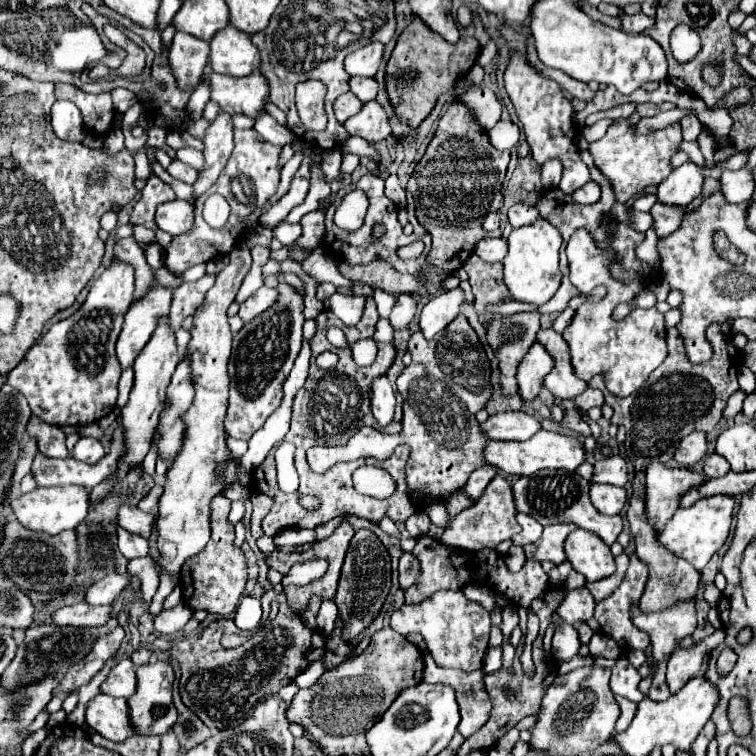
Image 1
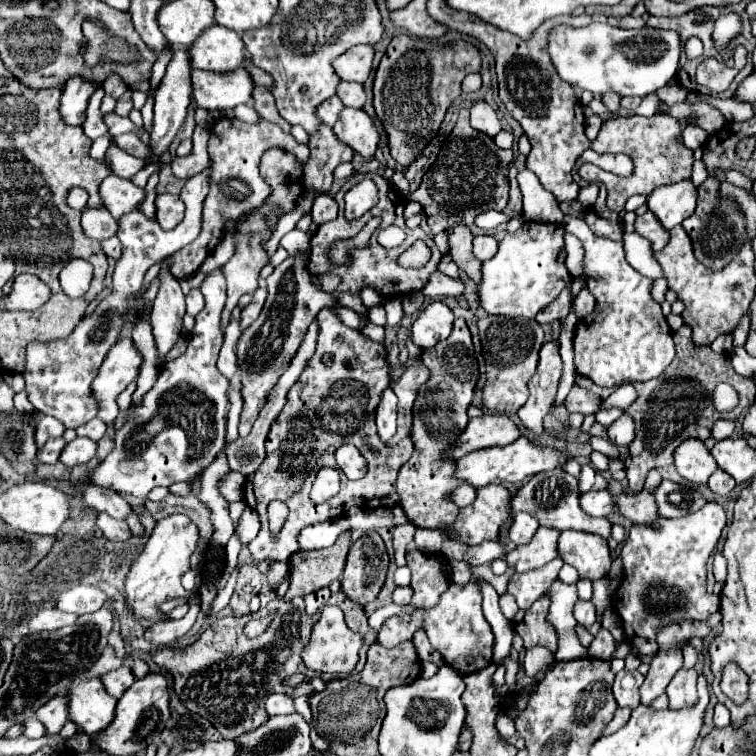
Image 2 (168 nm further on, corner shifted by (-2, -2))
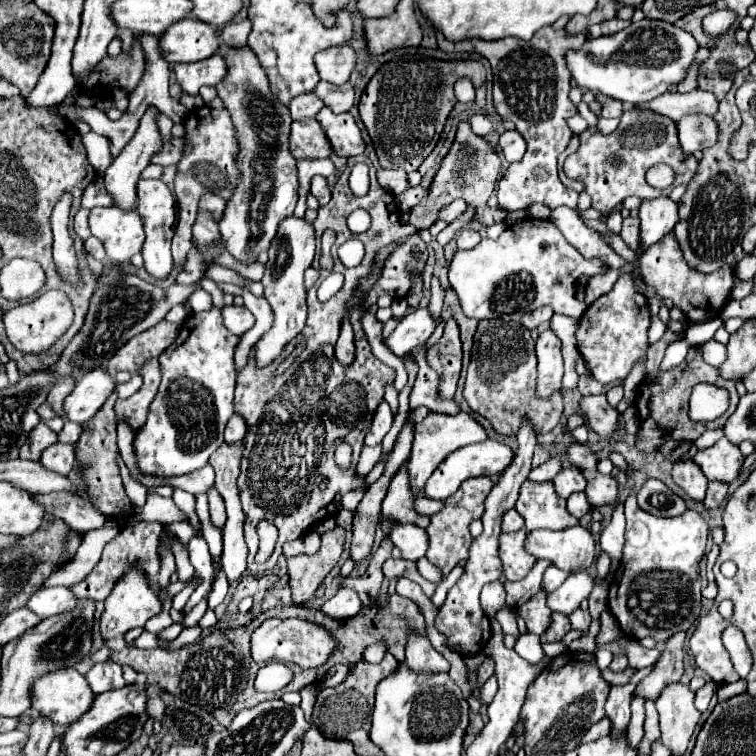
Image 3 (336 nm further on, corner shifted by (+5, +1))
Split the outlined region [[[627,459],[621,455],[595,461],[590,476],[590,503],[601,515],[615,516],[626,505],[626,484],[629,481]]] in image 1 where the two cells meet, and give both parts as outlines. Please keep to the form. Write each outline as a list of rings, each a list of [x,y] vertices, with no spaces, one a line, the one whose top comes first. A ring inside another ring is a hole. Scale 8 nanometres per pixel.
[[[621,455],[607,456],[595,461],[593,475],[590,476],[590,484],[608,484],[625,487],[629,481],[627,459]]]
[[[590,484],[589,498],[601,515],[615,516],[626,505],[628,494],[625,487],[608,484]]]

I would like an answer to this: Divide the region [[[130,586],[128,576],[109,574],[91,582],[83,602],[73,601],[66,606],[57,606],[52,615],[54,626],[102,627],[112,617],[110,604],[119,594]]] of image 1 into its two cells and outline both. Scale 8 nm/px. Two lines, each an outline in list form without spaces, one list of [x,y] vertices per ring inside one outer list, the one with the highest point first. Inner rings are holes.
[[[106,575],[103,579],[91,582],[88,585],[84,591],[83,602],[89,606],[110,605],[128,586],[130,586],[130,582],[127,575]]]
[[[73,601],[66,606],[57,606],[56,610],[52,615],[54,626],[102,627],[112,617],[110,605],[89,606]]]

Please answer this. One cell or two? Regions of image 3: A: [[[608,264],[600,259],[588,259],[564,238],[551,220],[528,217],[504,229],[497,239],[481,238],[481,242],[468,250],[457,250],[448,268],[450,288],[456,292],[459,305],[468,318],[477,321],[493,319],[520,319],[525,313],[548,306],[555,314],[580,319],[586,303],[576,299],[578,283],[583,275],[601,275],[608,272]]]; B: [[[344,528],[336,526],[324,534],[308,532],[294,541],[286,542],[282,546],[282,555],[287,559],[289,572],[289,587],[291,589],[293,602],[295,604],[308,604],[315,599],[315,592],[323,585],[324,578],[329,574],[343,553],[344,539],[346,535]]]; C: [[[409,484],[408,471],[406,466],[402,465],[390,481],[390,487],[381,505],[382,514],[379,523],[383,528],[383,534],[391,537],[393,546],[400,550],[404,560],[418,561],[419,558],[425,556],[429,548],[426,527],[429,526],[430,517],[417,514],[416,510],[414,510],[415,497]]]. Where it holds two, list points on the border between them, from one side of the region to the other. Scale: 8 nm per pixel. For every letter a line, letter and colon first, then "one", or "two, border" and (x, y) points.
A: one
B: two, border (321, 535), (319, 548), (314, 553), (310, 555), (298, 553), (287, 559)
C: two, border (425, 529), (414, 523), (395, 522), (390, 527), (390, 535)

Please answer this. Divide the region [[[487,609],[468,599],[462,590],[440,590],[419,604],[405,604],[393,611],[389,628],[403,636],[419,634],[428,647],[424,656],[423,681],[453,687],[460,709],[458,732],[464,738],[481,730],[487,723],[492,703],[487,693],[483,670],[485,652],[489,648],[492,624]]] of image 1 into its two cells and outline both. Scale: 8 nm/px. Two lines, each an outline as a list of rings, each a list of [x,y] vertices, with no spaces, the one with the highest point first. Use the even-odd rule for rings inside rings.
[[[440,590],[419,604],[405,604],[393,611],[389,628],[403,636],[419,634],[428,647],[428,654],[437,665],[462,671],[483,670],[485,652],[489,648],[492,624],[487,609],[468,599],[462,590]]]
[[[430,654],[424,656],[423,681],[430,684],[445,684],[453,687],[460,709],[458,732],[464,738],[481,730],[487,723],[492,703],[487,693],[485,671],[462,671],[444,668],[435,663]]]

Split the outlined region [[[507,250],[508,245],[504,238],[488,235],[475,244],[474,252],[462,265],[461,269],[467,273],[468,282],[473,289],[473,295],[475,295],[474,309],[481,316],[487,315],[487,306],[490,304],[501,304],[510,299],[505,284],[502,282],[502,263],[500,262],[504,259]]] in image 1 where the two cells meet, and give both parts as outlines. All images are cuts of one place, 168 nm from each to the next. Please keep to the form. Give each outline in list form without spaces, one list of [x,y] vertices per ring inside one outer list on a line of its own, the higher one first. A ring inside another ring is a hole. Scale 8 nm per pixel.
[[[485,236],[475,244],[474,252],[486,263],[497,263],[504,259],[508,245],[502,237]]]
[[[475,252],[471,253],[463,265],[475,298],[474,309],[481,316],[487,315],[487,306],[501,304],[510,299],[502,282],[502,263],[486,263]]]

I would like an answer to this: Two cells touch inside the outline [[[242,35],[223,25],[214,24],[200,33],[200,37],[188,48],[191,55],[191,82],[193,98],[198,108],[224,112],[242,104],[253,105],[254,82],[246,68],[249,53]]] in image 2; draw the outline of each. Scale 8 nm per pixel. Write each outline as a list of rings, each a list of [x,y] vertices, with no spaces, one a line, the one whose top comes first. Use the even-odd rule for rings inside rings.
[[[212,25],[188,48],[192,68],[214,73],[231,73],[231,70],[246,68],[249,53],[241,38],[242,35],[232,29]]]
[[[247,68],[231,73],[191,70],[193,98],[198,108],[224,112],[242,104],[253,105],[254,82]]]

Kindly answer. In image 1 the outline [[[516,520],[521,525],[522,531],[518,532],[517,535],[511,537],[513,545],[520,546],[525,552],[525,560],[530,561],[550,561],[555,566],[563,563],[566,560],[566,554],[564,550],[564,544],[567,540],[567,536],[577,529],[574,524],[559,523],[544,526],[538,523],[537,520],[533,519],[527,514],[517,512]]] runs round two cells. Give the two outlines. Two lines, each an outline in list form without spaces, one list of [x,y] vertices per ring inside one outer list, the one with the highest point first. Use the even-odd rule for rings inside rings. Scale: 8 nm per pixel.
[[[517,512],[516,520],[521,525],[522,531],[518,532],[517,535],[511,537],[513,545],[520,546],[521,548],[529,543],[533,543],[541,537],[544,530],[544,525],[538,523],[537,520],[533,519],[527,514]]]
[[[568,523],[544,526],[542,535],[537,541],[522,547],[525,552],[525,560],[550,561],[555,566],[563,563],[566,560],[565,541],[575,529],[577,526]]]

